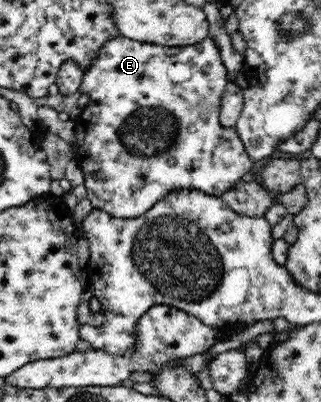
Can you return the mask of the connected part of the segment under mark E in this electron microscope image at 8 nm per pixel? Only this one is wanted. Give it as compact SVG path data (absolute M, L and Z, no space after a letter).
M124 36L114 37L102 44L96 54L96 60L84 71L80 83L81 94L88 94L90 101L81 109L80 114L72 119L75 124L76 161L84 173L86 197L92 203L93 208L99 208L110 216L118 218L134 218L148 212L153 204L160 202L166 194L174 190L199 190L210 196L219 197L223 192L230 190L246 172L251 172L254 162L250 160L237 130L235 127L224 128L220 124L221 96L228 83L226 78L228 73L229 71L222 63L219 48L209 36L198 44L181 47L158 46L148 42L130 40Z

